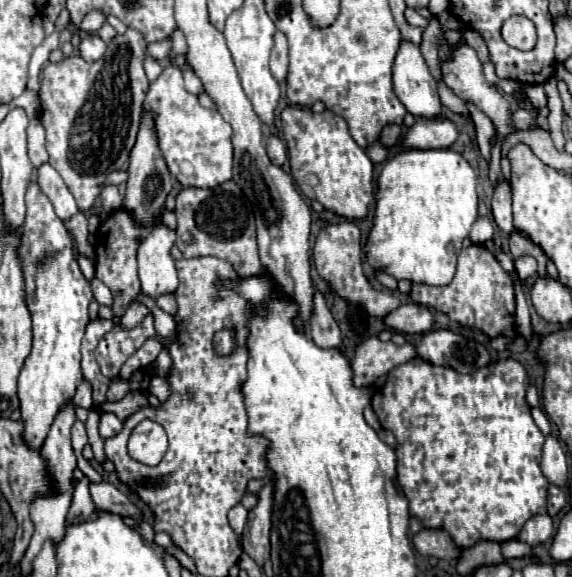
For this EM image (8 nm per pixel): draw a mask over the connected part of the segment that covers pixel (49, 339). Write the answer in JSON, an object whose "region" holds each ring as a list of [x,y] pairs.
{"region":[[[35,181],[27,187],[25,203],[27,217],[23,223],[19,255],[23,259],[27,305],[33,319],[33,349],[19,375],[19,401],[25,439],[33,447],[41,447],[59,407],[75,395],[77,385],[83,381],[81,339],[89,323],[87,307],[93,293],[89,281],[73,259],[71,239],[65,225],[55,215],[49,197]]]}

